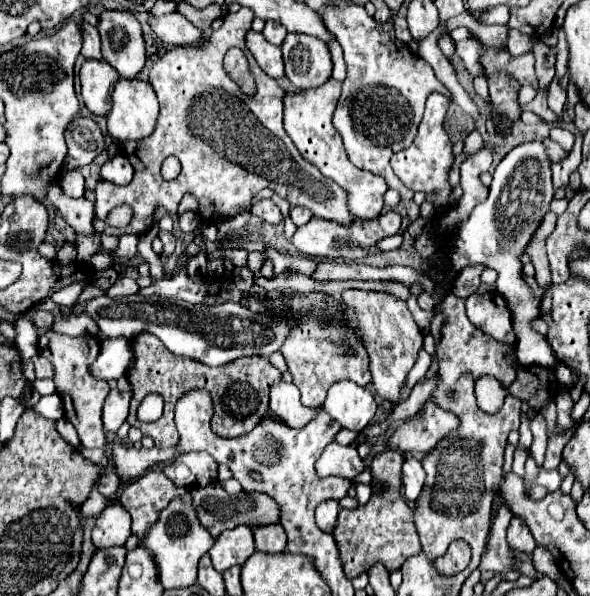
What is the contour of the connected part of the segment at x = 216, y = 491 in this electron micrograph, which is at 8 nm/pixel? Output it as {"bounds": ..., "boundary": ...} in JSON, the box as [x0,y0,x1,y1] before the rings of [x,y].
{"bounds":[192,483,280,537],"boundary":[[[210,483],[206,487],[198,487],[192,491],[192,497],[194,497],[194,505],[196,505],[196,511],[198,511],[198,517],[200,521],[208,527],[208,531],[218,537],[224,529],[234,529],[236,525],[250,525],[250,527],[256,527],[256,525],[266,525],[266,523],[278,523],[280,521],[280,505],[266,493],[248,493],[248,491],[242,491],[238,495],[230,495],[222,483]]]}

